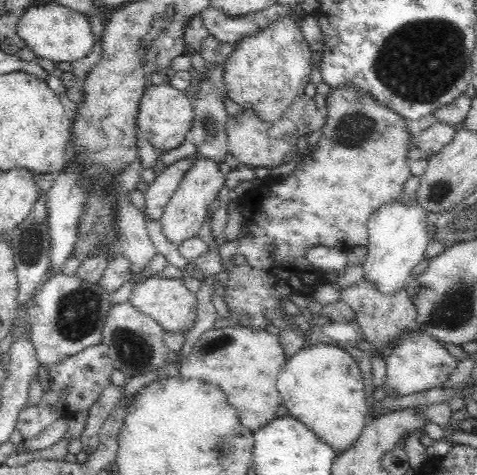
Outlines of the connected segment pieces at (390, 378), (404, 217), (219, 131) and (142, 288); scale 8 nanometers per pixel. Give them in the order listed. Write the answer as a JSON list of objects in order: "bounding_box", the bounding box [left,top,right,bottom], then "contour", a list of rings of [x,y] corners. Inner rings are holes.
[{"bounding_box":[383,333,461,397],"contour":[[[422,333],[403,336],[399,344],[389,352],[386,361],[386,382],[383,384],[385,397],[408,396],[442,387],[461,363],[430,334]]]},{"bounding_box":[362,199,430,296],"contour":[[[396,199],[392,204],[382,204],[367,222],[369,239],[367,254],[362,265],[363,279],[373,281],[378,292],[391,296],[402,292],[412,278],[412,270],[425,258],[425,248],[430,239],[426,234],[424,216],[428,214],[420,204],[404,205]]]},{"bounding_box":[185,61,229,163],"contour":[[[205,61],[203,71],[199,77],[200,82],[197,89],[193,93],[187,94],[193,109],[193,119],[191,129],[185,136],[185,140],[195,146],[197,155],[208,157],[210,160],[219,163],[224,161],[224,156],[228,154],[226,120],[228,120],[229,115],[226,113],[226,100],[229,97],[226,83],[224,83],[224,63]]]},{"bounding_box":[128,276,197,336],"contour":[[[151,276],[133,287],[128,303],[134,306],[134,309],[138,312],[144,313],[146,317],[155,320],[164,333],[186,336],[195,328],[197,322],[197,296],[188,291],[180,279]]]}]

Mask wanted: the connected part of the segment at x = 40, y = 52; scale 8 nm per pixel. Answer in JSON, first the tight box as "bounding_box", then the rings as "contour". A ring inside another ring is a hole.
{"bounding_box":[17,3,97,64],"contour":[[[54,3],[26,10],[22,18],[18,20],[17,33],[36,55],[56,64],[72,63],[86,58],[94,50],[97,42],[88,17],[78,11],[73,11],[70,7]]]}

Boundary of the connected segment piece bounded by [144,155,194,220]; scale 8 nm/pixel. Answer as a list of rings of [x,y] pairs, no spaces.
[[[190,155],[182,160],[175,161],[174,164],[167,166],[157,174],[155,181],[144,192],[147,214],[151,218],[160,220],[165,206],[174,196],[174,192],[178,190],[180,182],[182,182],[192,164],[194,164],[194,156]]]

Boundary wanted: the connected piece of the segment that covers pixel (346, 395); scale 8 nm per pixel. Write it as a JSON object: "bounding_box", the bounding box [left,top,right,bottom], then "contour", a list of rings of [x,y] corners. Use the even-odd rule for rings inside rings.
{"bounding_box":[277,346,368,453],"contour":[[[307,346],[294,355],[286,360],[277,379],[281,404],[288,408],[292,417],[310,429],[318,441],[330,446],[334,453],[347,452],[352,445],[356,445],[368,423],[366,394],[358,366],[336,346]]]}

